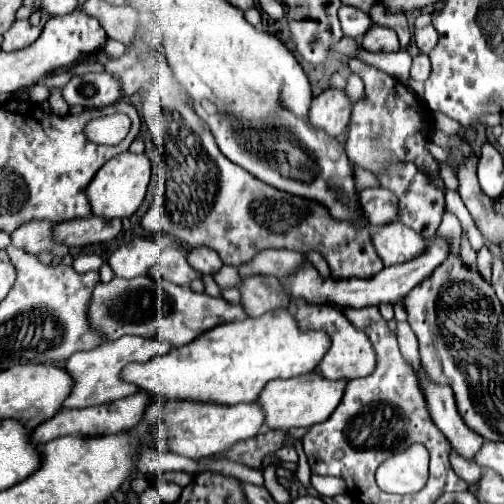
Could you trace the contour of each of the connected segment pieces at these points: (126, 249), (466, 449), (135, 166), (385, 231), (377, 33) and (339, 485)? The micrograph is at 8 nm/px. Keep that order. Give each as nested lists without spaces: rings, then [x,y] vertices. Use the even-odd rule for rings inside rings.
[[[134,238],[132,242],[122,244],[110,258],[108,264],[114,276],[120,278],[136,278],[148,274],[152,264],[156,264],[162,246],[150,238]]]
[[[420,366],[418,376],[420,376],[420,390],[424,394],[424,400],[426,400],[430,416],[432,416],[432,422],[448,438],[454,452],[458,452],[466,460],[472,460],[474,454],[480,450],[484,438],[480,434],[472,432],[464,424],[464,420],[460,418],[452,388],[448,388],[448,384],[436,384],[436,382],[428,380],[428,374],[424,372],[424,366]]]
[[[124,152],[124,154],[114,156],[96,172],[96,176],[92,178],[92,182],[86,188],[86,196],[92,206],[92,214],[102,216],[106,220],[132,216],[146,196],[148,182],[150,182],[150,160],[146,158],[146,154]]]
[[[388,222],[376,228],[376,232],[372,234],[372,244],[384,266],[408,262],[422,254],[426,248],[426,240],[400,222]]]
[[[370,26],[370,30],[362,36],[362,48],[368,52],[398,52],[400,42],[394,30],[384,26]]]
[[[312,474],[310,484],[312,484],[312,488],[320,496],[336,496],[336,494],[344,494],[346,492],[346,484],[338,476],[318,476],[318,474]]]

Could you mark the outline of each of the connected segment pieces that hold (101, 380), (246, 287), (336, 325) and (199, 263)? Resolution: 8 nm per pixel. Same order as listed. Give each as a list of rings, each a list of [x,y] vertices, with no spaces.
[[[122,336],[114,342],[108,344],[100,344],[88,352],[76,352],[72,354],[66,362],[64,368],[74,376],[76,384],[72,394],[68,396],[68,400],[64,402],[64,408],[86,408],[86,406],[96,406],[96,404],[106,404],[106,402],[114,402],[118,398],[136,394],[140,388],[136,388],[136,384],[128,384],[126,380],[122,380],[120,372],[126,364],[130,362],[148,362],[150,358],[158,356],[158,354],[166,354],[170,352],[170,342],[162,340],[162,338],[142,338],[142,336]]]
[[[246,276],[238,284],[238,292],[242,296],[240,304],[248,316],[262,316],[268,310],[286,308],[290,304],[274,276]]]
[[[300,300],[300,302],[296,302],[296,318],[298,318],[302,330],[322,328],[330,334],[332,348],[328,350],[328,354],[324,356],[324,360],[318,366],[318,372],[322,376],[326,376],[328,380],[362,378],[362,376],[368,376],[370,372],[376,370],[376,350],[372,348],[372,342],[368,340],[368,334],[356,330],[356,326],[338,308],[332,308],[332,306],[320,308],[320,306],[312,306],[312,304],[306,304],[306,302]]]
[[[194,248],[190,254],[188,254],[188,262],[192,268],[200,270],[202,274],[210,274],[210,276],[216,276],[216,272],[224,266],[220,256],[216,256],[216,252],[212,252],[210,248]]]

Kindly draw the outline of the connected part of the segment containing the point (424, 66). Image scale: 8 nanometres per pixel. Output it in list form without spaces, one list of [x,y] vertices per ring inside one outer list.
[[[418,54],[418,56],[414,56],[412,68],[410,68],[410,76],[414,80],[420,80],[420,82],[428,80],[428,76],[430,76],[430,60],[428,60],[428,55]]]

